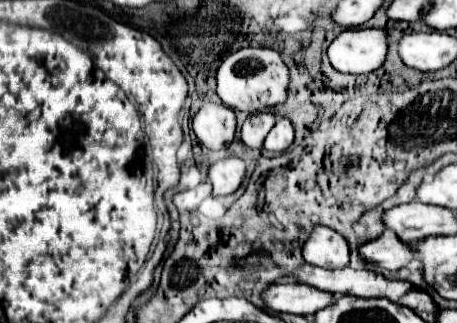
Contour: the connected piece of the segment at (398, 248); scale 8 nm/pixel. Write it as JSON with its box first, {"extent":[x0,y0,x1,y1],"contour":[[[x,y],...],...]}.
{"extent":[359,230,415,272],"contour":[[[385,230],[379,238],[363,244],[359,252],[367,262],[379,264],[379,268],[393,272],[405,268],[415,258],[413,244],[399,240],[399,236],[393,230]]]}

